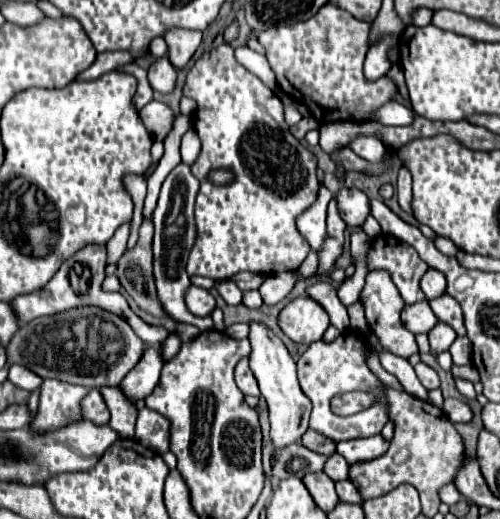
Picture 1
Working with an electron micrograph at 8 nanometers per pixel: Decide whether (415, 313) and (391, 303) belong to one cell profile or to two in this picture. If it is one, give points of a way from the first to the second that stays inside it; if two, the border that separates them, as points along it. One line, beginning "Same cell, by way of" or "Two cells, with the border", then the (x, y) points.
Two cells, with the border (405, 305), (405, 308), (402, 310), (401, 313), (401, 321), (403, 327), (406, 327), (410, 332), (412, 332), (412, 334), (415, 335)

